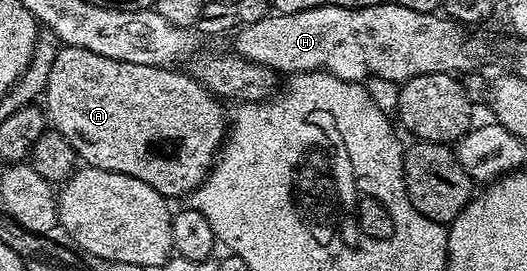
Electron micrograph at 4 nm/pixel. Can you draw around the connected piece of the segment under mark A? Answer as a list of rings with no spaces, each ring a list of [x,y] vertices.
[[[63,45],[58,51],[56,60],[52,60],[52,73],[48,76],[48,84],[44,95],[44,109],[49,125],[67,138],[68,144],[75,150],[77,157],[85,165],[95,166],[108,172],[116,172],[124,176],[132,176],[136,180],[144,180],[156,192],[160,192],[168,200],[175,200],[181,196],[188,196],[210,175],[216,155],[222,149],[222,143],[228,133],[228,110],[223,103],[196,81],[189,72],[182,74],[178,68],[164,66],[149,66],[148,64],[128,64],[120,60],[112,60],[108,56],[100,56],[100,52],[88,52],[88,48]]]

